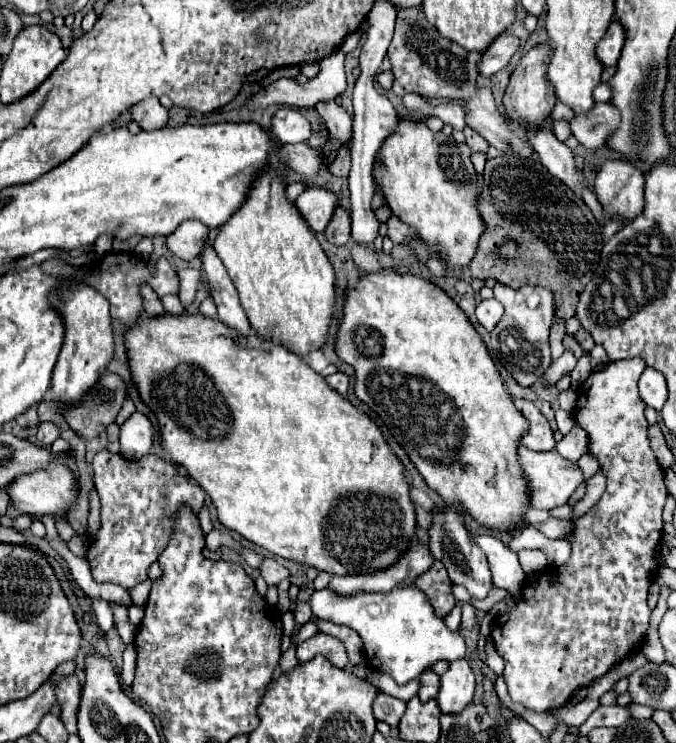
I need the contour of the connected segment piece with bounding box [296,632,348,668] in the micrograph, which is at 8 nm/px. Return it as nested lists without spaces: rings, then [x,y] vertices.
[[[318,632],[312,638],[308,638],[306,642],[302,642],[296,648],[298,662],[308,662],[318,654],[326,656],[338,668],[344,668],[348,664],[348,656],[346,656],[344,646],[334,636],[328,636],[328,634],[322,634],[322,632]]]

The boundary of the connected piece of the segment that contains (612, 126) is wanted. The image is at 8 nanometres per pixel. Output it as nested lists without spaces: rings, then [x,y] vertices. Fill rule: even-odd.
[[[600,102],[590,114],[580,114],[570,120],[570,130],[588,150],[606,146],[606,140],[616,132],[620,110],[612,102]]]

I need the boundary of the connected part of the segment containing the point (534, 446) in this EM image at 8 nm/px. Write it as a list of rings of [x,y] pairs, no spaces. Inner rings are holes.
[[[524,402],[522,414],[530,422],[530,432],[522,438],[522,444],[526,448],[530,448],[530,450],[536,450],[536,452],[550,452],[550,450],[554,450],[556,448],[554,434],[550,430],[548,420],[538,410],[538,406],[534,402]]]

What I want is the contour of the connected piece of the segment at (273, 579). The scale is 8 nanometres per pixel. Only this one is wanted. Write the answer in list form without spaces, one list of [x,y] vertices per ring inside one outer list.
[[[264,558],[262,564],[260,564],[260,576],[266,580],[268,586],[280,584],[284,578],[288,578],[288,574],[290,574],[290,572],[284,568],[284,576],[282,576],[282,566],[280,566],[276,560]]]

